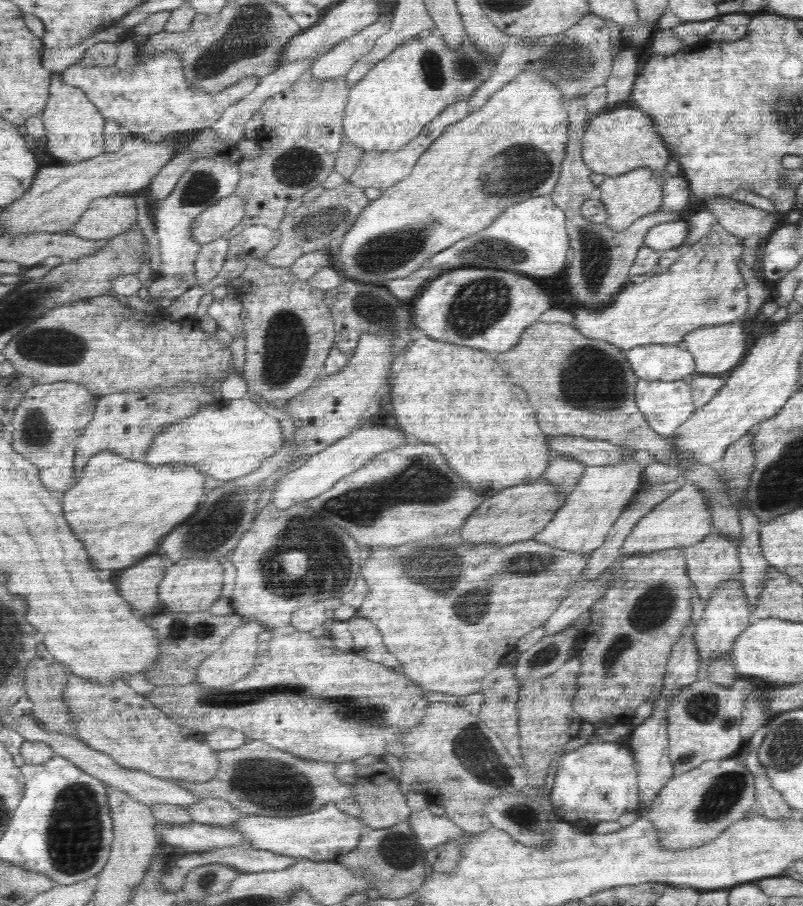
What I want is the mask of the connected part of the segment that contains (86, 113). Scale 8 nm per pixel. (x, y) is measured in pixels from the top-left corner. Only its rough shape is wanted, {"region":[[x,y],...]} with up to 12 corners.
{"region":[[51,73],[40,115],[52,157],[104,153],[105,118],[81,88]]}

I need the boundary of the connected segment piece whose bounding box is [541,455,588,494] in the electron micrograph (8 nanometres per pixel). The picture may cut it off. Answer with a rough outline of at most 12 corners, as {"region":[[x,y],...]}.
{"region":[[555,456],[541,475],[570,494],[588,466]]}

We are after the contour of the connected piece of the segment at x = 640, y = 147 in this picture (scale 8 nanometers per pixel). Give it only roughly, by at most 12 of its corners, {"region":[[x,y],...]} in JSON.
{"region":[[643,110],[591,115],[581,157],[592,171],[648,167],[668,176],[671,152]]}

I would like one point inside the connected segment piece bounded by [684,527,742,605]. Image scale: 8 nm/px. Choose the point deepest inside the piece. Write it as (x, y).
(715, 559)

